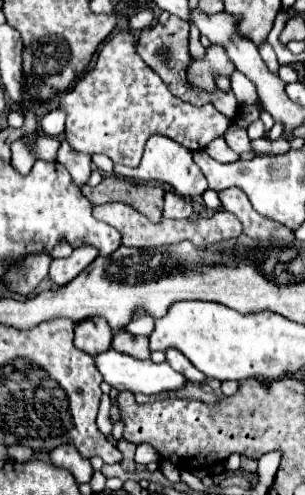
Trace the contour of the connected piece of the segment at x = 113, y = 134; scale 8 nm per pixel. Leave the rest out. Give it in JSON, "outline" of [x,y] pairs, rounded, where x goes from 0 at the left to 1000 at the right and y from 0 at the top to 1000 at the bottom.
{"outline":[[[400,61],[367,73],[321,109],[315,133],[197,198],[216,222],[216,279],[230,295],[275,311],[348,311],[380,331],[452,335],[472,287],[498,271],[584,283],[616,303],[662,303],[695,279],[728,275],[761,251],[695,210],[662,218],[577,198],[531,158],[446,109],[439,69]]]}

